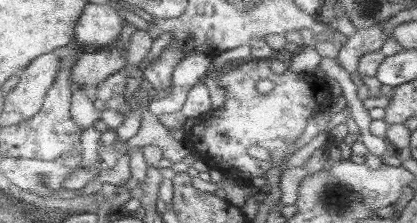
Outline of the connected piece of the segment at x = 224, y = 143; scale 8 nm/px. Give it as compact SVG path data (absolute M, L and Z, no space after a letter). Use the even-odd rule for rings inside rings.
M254 58L247 64L244 64L242 66L239 66L234 71L230 70L227 73L224 74L215 74L214 78L217 80L218 85L220 85L221 88L226 93L226 101L225 105L223 105L220 108L212 108L212 110L209 112L209 114L203 115L200 119L204 121L205 126L207 127L206 133L200 138L199 147L197 149L197 153L200 155L200 157L204 160L207 160L208 163L213 167L214 169L219 170L223 173L224 177L231 177L236 178L239 181L245 181L247 183L251 183L255 177L266 177L267 173L271 171L271 169L282 169L282 173L288 172L288 168L285 167L285 162L289 159L291 153L293 152L293 147L296 145L296 143L305 136L305 131L309 128L311 117L313 117L313 114L315 112L323 112L325 110L331 109L335 107L336 99L333 97L333 91L332 90L332 84L328 82L327 78L325 79L316 79L315 75L313 73L305 72L305 73L297 73L297 71L293 71L293 69L288 69L285 73L282 75L279 75L279 73L275 73L273 69L271 69L271 61L267 58ZM268 79L273 81L276 84L275 89L271 91L271 93L263 95L263 93L259 93L259 89L257 89L257 83L259 81ZM252 145L260 145L263 147L266 147L272 155L272 158L270 160L260 160L255 159L250 153L249 148Z

